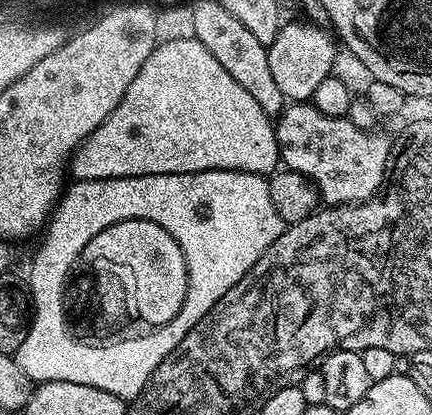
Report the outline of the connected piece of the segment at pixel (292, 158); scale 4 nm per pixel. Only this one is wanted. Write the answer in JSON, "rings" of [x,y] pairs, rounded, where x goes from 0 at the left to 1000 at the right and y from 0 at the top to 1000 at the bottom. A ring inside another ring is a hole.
{"rings":[[[720,246],[667,248],[641,280],[634,301],[653,402],[718,434],[750,494],[810,496],[836,492],[861,480],[889,451],[891,427],[900,414],[896,383],[905,376],[905,337],[891,320],[877,318],[880,313],[829,308],[806,284],[743,275],[743,265],[734,265],[727,248]]]}

